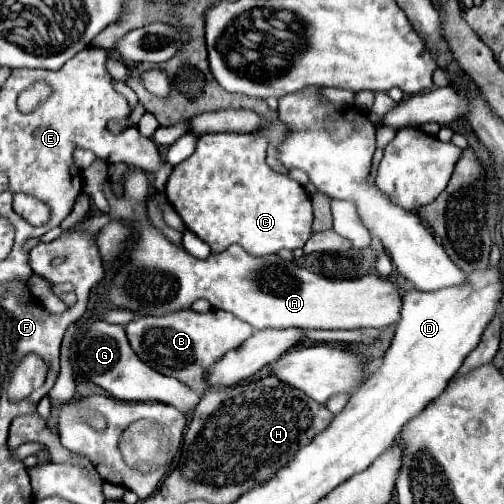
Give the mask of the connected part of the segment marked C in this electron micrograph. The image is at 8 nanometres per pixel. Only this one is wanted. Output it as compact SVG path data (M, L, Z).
M207 133L205 137L199 137L195 153L173 169L165 187L165 195L185 221L185 227L193 231L201 241L211 245L213 253L221 253L229 245L237 243L253 257L265 257L277 253L279 249L293 251L297 247L303 247L311 237L313 209L309 195L297 181L289 179L285 173L273 171L265 163L265 151L267 139L263 135Z

